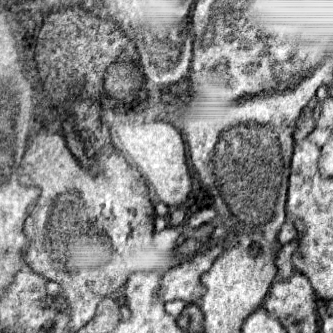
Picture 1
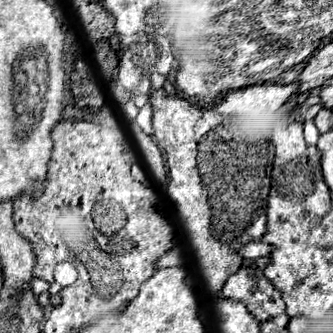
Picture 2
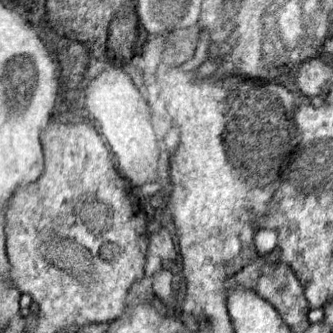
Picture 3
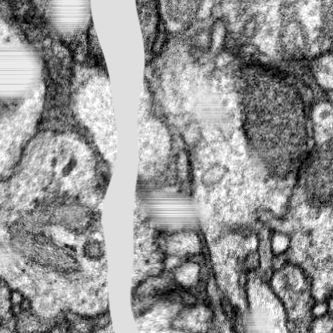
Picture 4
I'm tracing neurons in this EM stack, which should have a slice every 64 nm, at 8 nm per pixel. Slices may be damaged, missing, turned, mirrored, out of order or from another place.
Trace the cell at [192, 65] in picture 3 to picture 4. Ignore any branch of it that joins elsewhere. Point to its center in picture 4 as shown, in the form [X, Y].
[220, 31]

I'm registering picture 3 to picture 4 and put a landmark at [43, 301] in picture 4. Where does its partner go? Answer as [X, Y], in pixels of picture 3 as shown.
[53, 304]

